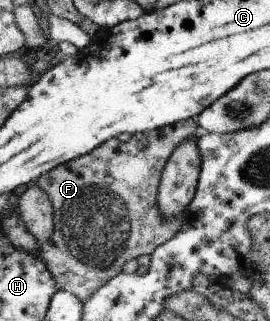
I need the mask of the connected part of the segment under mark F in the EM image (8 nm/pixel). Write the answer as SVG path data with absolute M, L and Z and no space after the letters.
M194 118L175 122L148 132L132 134L126 142L116 137L100 143L94 150L55 166L33 180L50 201L53 210L52 234L46 242L38 243L37 254L57 287L73 294L84 304L100 286L120 273L127 260L150 254L158 245L170 240L182 224L181 215L164 220L156 208L156 193L160 175L172 150L186 138L200 133Z

